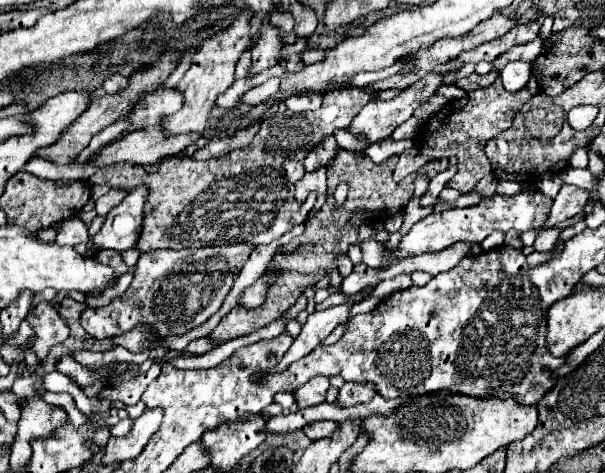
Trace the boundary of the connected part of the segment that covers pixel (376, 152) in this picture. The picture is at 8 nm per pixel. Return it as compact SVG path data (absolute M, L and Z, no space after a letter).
M389 138L380 142L369 145L363 152L374 162L380 164L394 154L401 154L402 152L411 149L414 146L414 141L406 140L389 140Z

